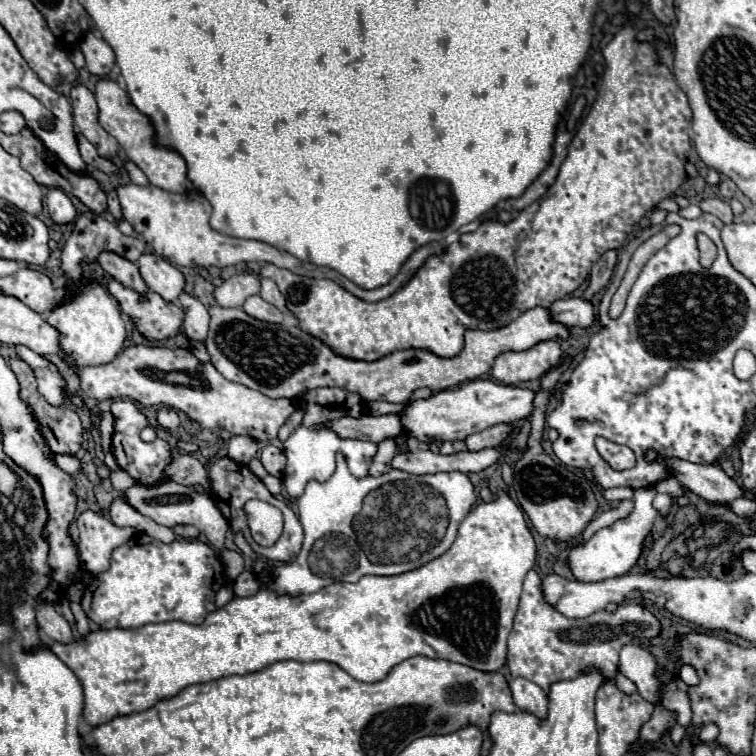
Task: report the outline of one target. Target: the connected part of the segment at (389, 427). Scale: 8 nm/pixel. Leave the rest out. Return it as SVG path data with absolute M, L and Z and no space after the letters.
M346 414L336 420L328 420L326 428L336 432L340 438L358 438L358 440L370 440L376 444L384 438L394 436L398 440L398 448L408 450L406 438L400 428L400 418L396 414L388 414L388 416L362 414L358 418L352 418Z

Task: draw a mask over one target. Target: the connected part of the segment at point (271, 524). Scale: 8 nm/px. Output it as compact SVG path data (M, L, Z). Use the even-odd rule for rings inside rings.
M248 500L244 510L248 514L248 526L252 528L252 538L260 546L276 544L284 528L282 512L276 506L262 500Z

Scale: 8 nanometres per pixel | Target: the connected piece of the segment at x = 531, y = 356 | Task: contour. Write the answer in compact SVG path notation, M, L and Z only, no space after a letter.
M544 340L522 352L504 352L494 360L492 376L504 384L536 380L562 358L558 340Z

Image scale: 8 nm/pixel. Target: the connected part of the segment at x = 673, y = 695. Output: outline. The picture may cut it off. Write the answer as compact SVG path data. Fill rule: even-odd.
M672 678L662 692L662 704L668 710L674 710L678 714L678 724L672 730L672 742L680 746L684 738L684 730L692 720L692 706L690 706L690 696L688 696L688 686L680 678Z

